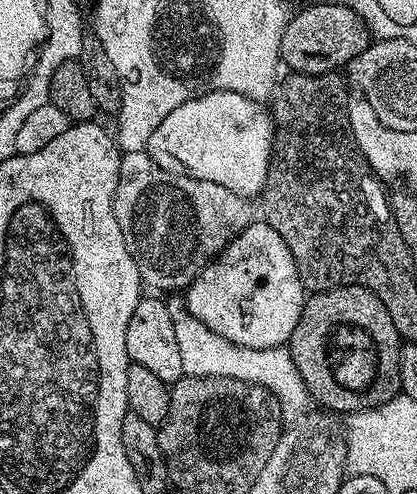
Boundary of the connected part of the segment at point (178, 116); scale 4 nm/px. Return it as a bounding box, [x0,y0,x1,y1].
[145,91,275,197]

